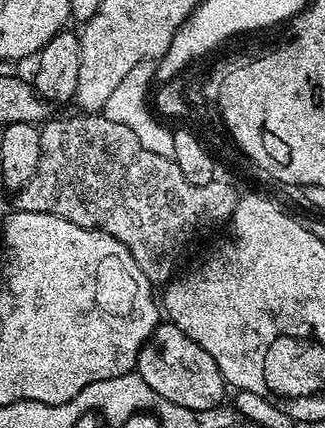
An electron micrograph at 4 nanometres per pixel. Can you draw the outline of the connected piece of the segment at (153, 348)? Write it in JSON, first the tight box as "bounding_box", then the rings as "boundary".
{"bounding_box":[137,322,225,412],"boundary":[[[161,322],[155,327],[139,352],[137,371],[149,390],[156,392],[162,400],[185,406],[185,410],[204,412],[224,403],[225,381],[217,362],[213,362],[213,358],[209,358],[193,338],[181,334],[181,330],[170,322]]]}

